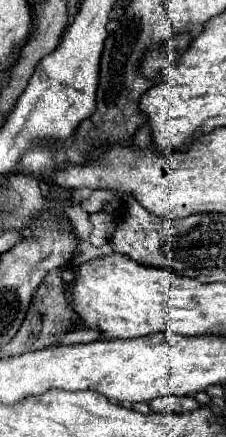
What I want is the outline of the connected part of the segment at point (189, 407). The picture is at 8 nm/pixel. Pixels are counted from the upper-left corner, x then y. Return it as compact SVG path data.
M160 396L150 400L150 410L158 414L184 414L198 408L198 402L190 396Z

